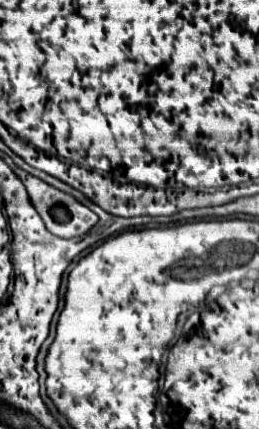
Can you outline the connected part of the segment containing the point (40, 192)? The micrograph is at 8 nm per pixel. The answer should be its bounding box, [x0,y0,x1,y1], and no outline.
[16,167,98,237]

